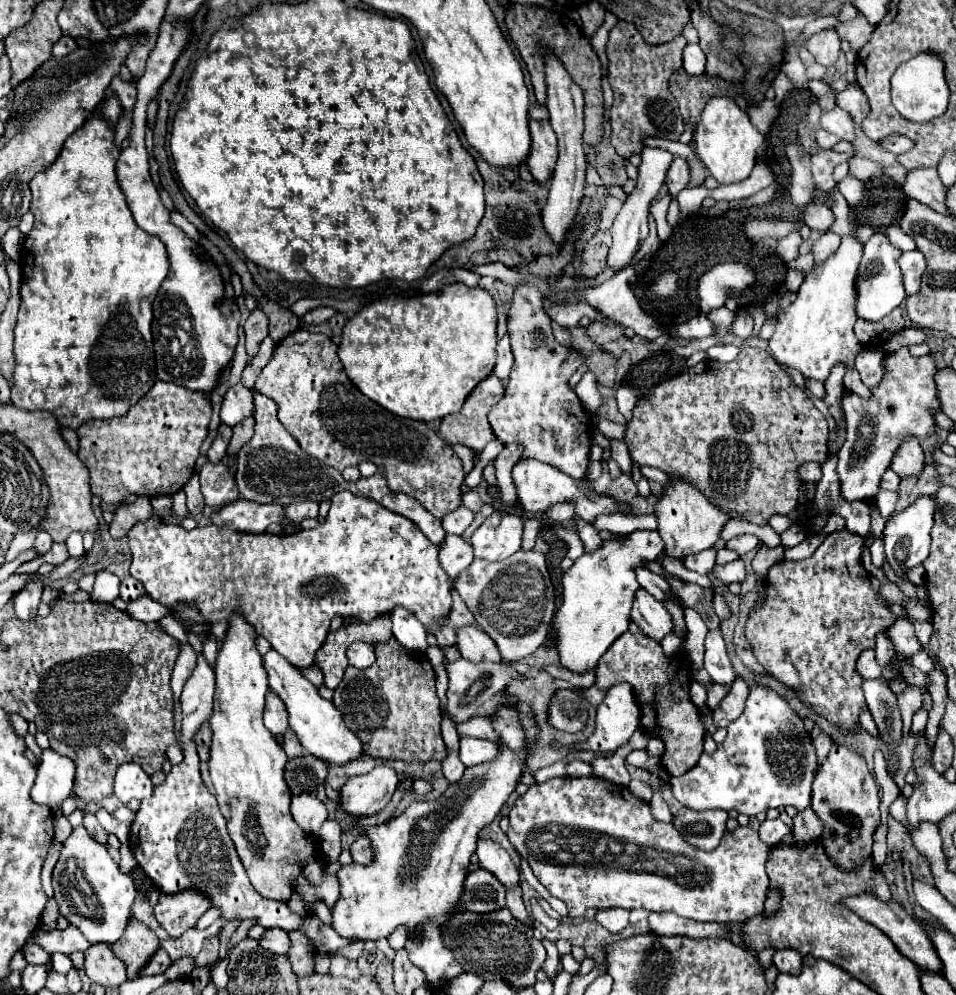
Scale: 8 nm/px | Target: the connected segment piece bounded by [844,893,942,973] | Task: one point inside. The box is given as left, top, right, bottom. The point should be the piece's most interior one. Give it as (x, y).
(909, 938)

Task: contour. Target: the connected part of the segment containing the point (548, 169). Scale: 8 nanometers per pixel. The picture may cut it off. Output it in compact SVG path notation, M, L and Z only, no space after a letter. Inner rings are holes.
M530 119L530 133L532 133L532 147L526 159L526 165L536 181L544 183L556 165L558 149L556 149L556 135L548 121Z

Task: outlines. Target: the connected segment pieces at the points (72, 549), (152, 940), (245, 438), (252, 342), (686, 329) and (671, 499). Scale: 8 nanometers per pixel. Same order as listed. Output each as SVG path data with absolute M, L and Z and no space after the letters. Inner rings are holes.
M78 533L70 535L70 539L66 541L66 545L68 545L68 553L70 553L70 557L78 559L78 557L82 557L82 555L84 555L84 547L82 547L82 535L78 535Z
M130 917L122 939L112 943L110 949L126 965L128 979L136 979L142 963L146 963L146 959L158 949L158 937L142 921Z
M250 415L250 417L246 417L242 423L238 423L238 425L232 427L234 435L232 435L232 441L230 441L230 447L228 447L228 453L230 453L230 455L238 453L238 449L252 439L252 435L254 435L254 425L256 425L256 419Z
M254 309L250 317L244 323L244 333L246 333L246 351L248 351L248 361L258 353L260 343L268 337L268 319L260 309Z
M698 315L698 317L690 319L688 323L678 325L674 333L680 335L680 337L686 337L686 339L702 339L702 337L710 337L712 327L710 327L710 321L704 315Z
M670 479L670 487L656 505L658 533L666 545L666 555L674 559L686 559L704 549L710 549L720 539L720 529L728 521L728 515L712 507L706 497L684 479Z

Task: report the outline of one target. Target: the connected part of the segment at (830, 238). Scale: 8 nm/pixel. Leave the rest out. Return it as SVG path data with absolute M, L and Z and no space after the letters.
M832 231L824 233L824 235L812 245L812 249L810 249L812 255L814 255L814 261L824 261L824 259L828 259L832 253L836 253L838 245L840 245L840 235L836 235L836 233L832 233Z

